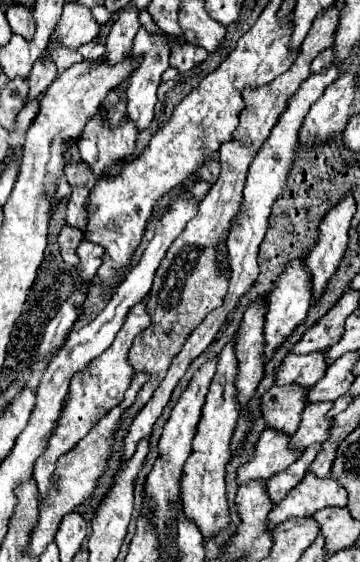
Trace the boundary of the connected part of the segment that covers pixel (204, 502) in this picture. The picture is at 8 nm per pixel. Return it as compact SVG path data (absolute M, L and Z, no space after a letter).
M237 338L225 344L219 354L217 374L211 382L207 402L203 406L203 416L197 434L193 438L193 452L183 464L183 478L181 478L183 510L187 510L187 516L195 520L203 536L213 536L215 532L223 530L229 524L227 498L225 498L225 464L231 458L231 436L239 416L239 400L237 400L237 384L235 384L239 368L235 356L235 342Z

